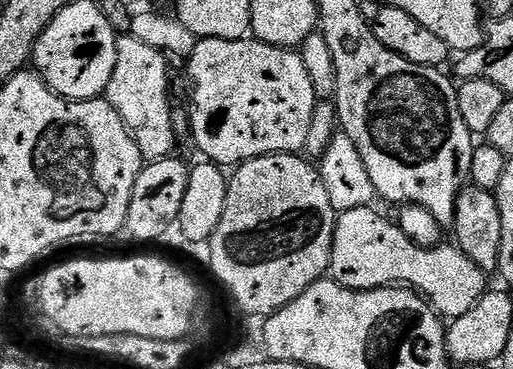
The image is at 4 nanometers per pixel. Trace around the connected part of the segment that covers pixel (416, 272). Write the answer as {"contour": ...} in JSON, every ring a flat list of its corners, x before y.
{"contour":[[368,206,338,213,329,269,333,279,359,292,368,292,370,288,410,286,448,321,469,314,488,291,488,273,482,272,458,246,422,248,409,242,394,219,386,220,373,209]]}

